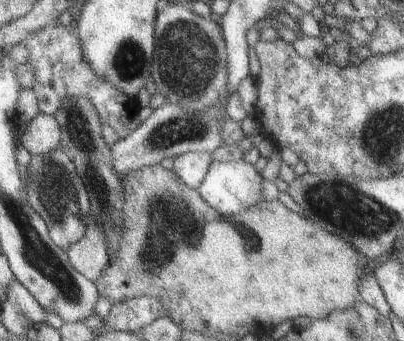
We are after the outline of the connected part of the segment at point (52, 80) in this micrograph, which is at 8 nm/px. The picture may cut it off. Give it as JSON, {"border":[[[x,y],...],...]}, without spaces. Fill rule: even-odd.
{"border":[[[56,22],[29,33],[20,43],[27,50],[24,63],[34,68],[34,83],[31,89],[37,100],[37,112],[54,116],[63,98],[84,97],[92,103],[101,124],[108,124],[121,139],[141,122],[138,118],[138,103],[134,97],[128,98],[120,89],[98,76],[85,63],[79,40],[74,33],[69,27],[63,27]]]}

